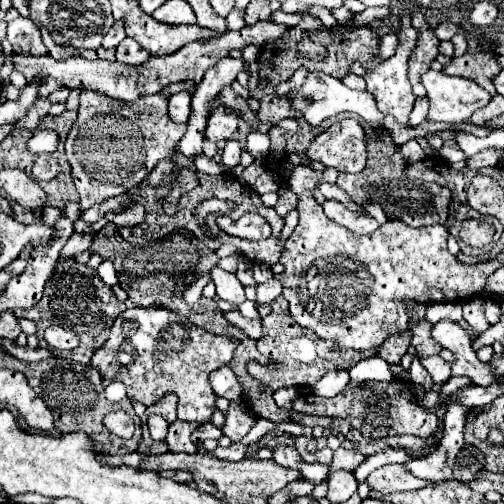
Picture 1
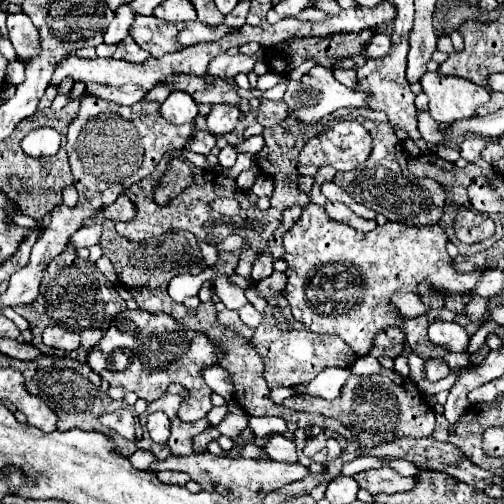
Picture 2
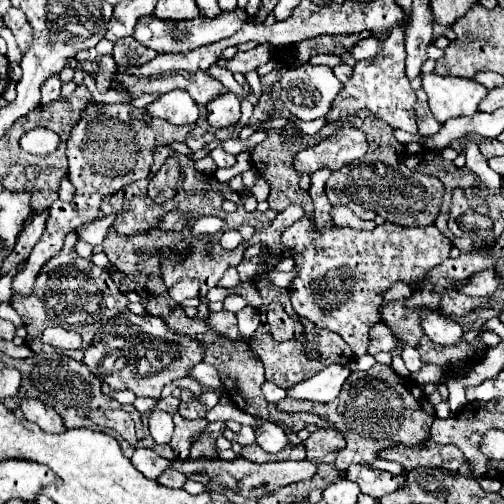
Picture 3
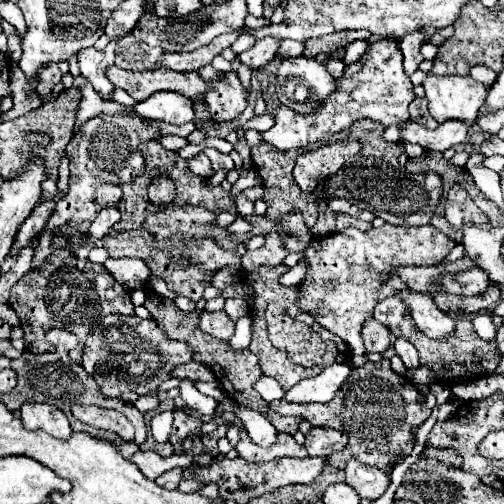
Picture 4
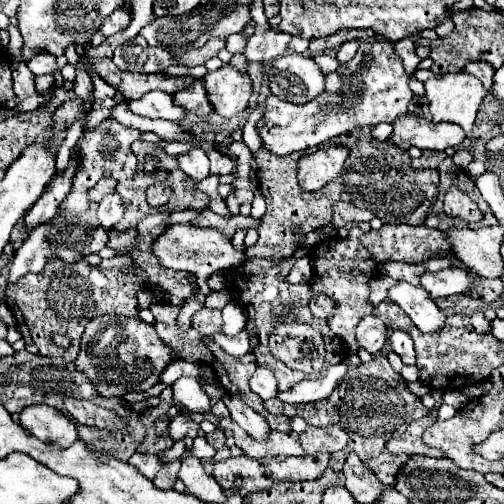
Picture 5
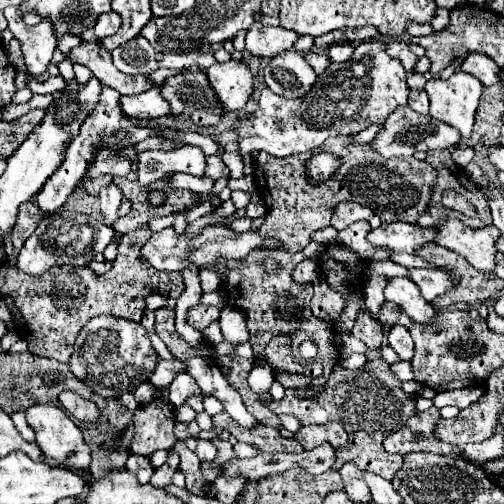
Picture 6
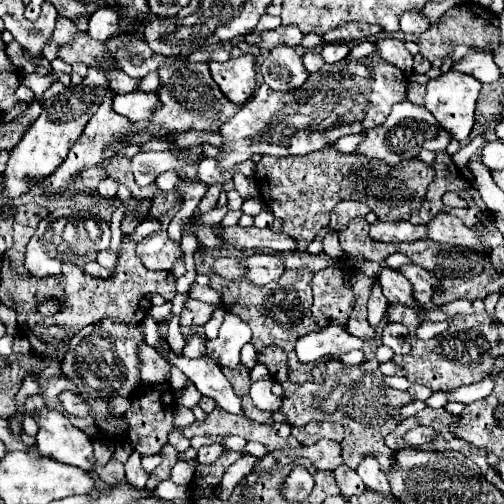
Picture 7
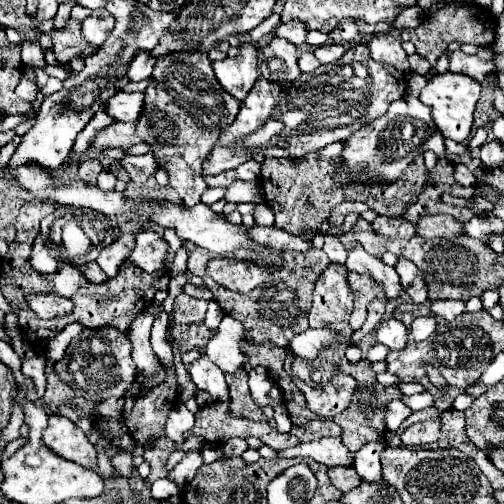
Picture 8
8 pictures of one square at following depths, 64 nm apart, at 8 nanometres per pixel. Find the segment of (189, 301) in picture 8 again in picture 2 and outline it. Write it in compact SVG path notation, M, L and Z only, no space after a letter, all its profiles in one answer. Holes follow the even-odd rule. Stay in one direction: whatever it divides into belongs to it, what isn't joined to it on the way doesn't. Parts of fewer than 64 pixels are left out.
M222 310L222 312L218 312L218 314L216 314L216 320L218 320L220 326L230 328L232 332L236 332L238 336L244 336L246 340L250 340L252 334L254 334L250 328L246 328L246 326L240 322L238 312L234 312L234 310Z

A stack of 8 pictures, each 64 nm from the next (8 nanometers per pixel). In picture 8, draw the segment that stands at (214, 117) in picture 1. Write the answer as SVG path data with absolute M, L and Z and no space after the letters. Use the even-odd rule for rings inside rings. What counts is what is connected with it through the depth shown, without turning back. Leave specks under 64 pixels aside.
M242 44L238 56L214 62L212 68L222 88L234 98L244 100L258 80L258 50L252 44Z

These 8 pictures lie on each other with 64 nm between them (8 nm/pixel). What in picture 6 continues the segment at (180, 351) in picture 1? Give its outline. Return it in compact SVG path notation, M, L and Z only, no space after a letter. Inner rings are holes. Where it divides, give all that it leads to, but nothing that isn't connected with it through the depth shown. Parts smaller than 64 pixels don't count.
M104 316L104 328L98 332L88 332L88 328L84 328L84 334L76 338L76 350L70 356L68 366L72 368L72 374L78 380L84 380L84 384L88 384L88 388L92 388L98 396L120 398L146 382L148 374L154 372L156 358L158 356L152 350L142 324L116 316Z

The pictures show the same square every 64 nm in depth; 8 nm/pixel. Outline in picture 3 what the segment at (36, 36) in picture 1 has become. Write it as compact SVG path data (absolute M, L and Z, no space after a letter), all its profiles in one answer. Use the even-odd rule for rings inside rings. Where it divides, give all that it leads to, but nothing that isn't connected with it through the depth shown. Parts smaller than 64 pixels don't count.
M10 8L6 14L4 14L4 22L6 26L12 30L12 34L16 36L16 42L18 42L18 48L22 52L28 50L30 42L32 42L32 28L24 16L22 10L18 8Z

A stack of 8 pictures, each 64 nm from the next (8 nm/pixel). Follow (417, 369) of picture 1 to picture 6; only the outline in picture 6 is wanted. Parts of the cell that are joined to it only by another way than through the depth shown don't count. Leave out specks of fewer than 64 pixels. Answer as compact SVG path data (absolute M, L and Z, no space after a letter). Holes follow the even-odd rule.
M392 326L392 328L386 332L386 340L388 340L388 346L390 346L402 360L412 360L414 344L412 344L412 338L410 338L408 328L404 328L404 326Z

